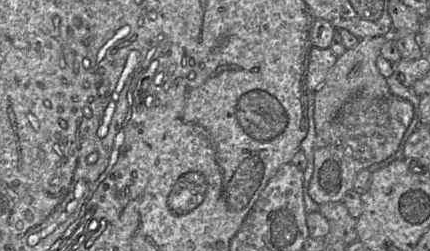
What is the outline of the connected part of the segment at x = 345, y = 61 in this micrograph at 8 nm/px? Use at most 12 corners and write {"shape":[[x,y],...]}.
{"shape":[[387,36],[360,39],[315,90],[320,132],[357,94],[391,94],[376,60]]}

